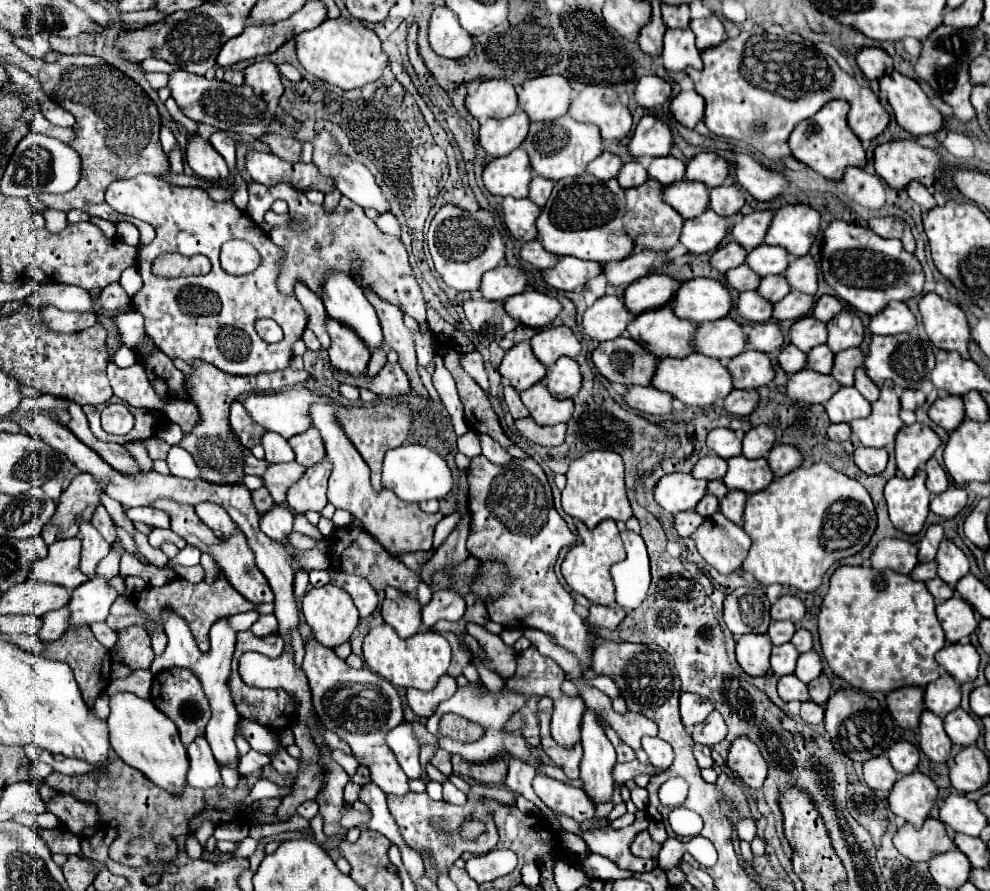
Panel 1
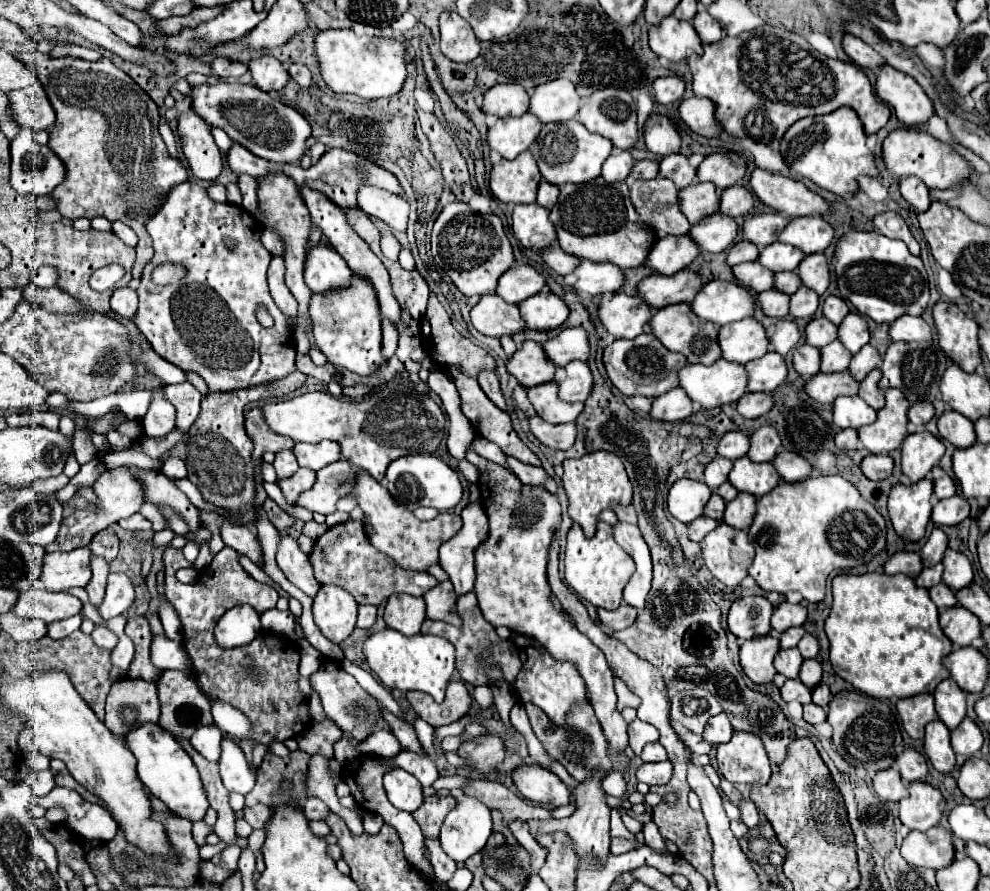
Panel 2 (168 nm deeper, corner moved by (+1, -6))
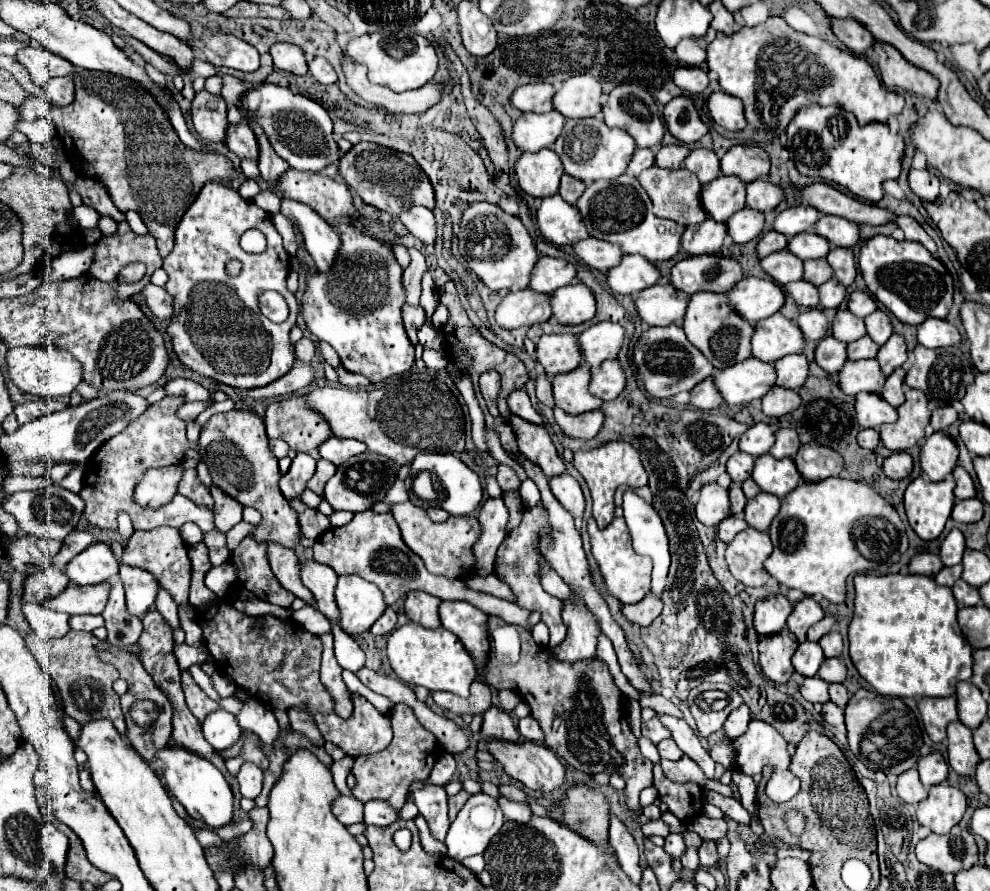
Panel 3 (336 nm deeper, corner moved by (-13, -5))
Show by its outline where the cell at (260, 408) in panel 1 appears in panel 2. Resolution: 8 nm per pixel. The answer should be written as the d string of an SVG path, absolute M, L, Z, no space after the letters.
M394 379L358 401L332 397L324 391L308 391L286 401L268 403L262 409L270 429L280 435L304 443L320 443L322 439L340 443L342 455L366 469L376 481L382 481L386 467L402 455L434 453L440 447L446 425L438 403L410 379Z

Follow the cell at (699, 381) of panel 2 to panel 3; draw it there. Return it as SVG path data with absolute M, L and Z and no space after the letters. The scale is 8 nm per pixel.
M748 358L732 368L718 370L712 374L712 380L724 402L736 406L748 404L754 398L762 398L774 386L776 372L772 364L760 362L758 358Z

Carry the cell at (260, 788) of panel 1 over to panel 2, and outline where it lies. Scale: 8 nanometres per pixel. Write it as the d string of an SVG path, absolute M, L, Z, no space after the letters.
M204 725L194 731L190 737L190 743L194 749L206 757L208 761L218 761L220 759L220 741L222 741L222 731L216 725Z

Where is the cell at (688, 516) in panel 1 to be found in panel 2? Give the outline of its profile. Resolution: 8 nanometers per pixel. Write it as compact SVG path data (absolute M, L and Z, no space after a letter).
M698 517L696 521L690 523L690 539L692 541L702 541L710 531L714 531L722 521L718 519L710 519L710 517Z

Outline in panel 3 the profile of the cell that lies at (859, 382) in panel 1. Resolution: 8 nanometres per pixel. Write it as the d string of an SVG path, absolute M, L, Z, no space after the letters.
M896 368L888 378L886 378L886 384L882 388L882 398L892 404L894 408L898 408L902 402L904 402L904 374L906 370L904 368Z

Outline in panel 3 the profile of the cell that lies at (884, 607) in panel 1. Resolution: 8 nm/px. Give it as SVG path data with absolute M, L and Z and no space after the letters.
M886 574L854 576L854 616L848 626L850 658L858 674L872 684L878 694L896 698L952 696L956 684L972 676L972 646L962 636L956 622L956 600L950 588L938 586L930 576L918 574Z

